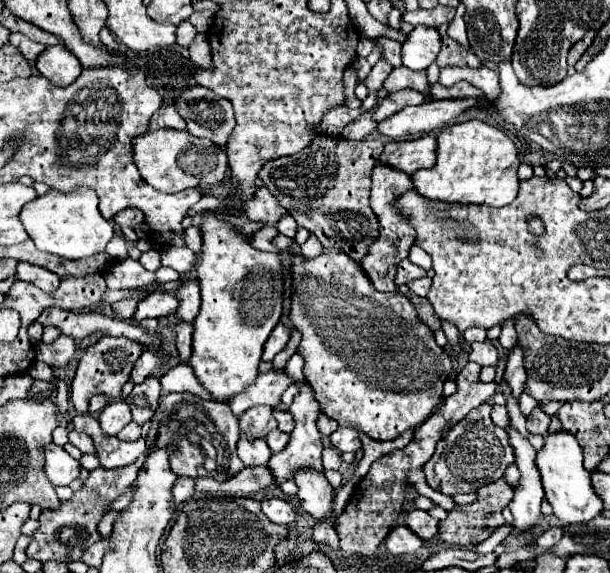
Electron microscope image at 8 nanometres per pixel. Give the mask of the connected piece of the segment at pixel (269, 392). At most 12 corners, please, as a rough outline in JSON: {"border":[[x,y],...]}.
{"border":[[285,370],[259,372],[247,392],[233,396],[235,416],[257,404],[275,408],[293,380]]}

